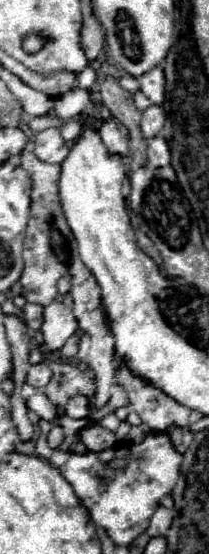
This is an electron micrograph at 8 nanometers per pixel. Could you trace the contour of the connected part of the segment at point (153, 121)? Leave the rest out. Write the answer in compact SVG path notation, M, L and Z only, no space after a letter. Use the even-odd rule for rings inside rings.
M147 107L143 113L141 113L141 133L149 139L149 137L155 137L159 135L163 127L163 111L161 107Z

